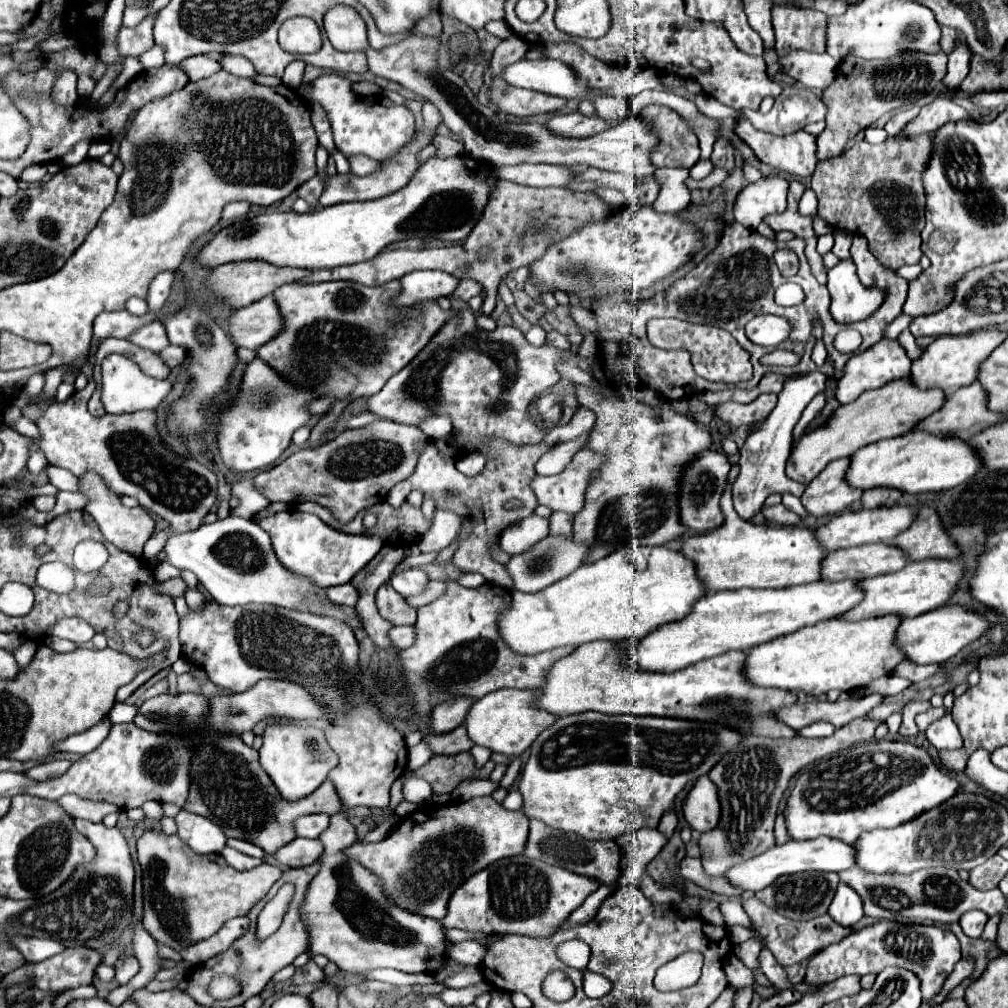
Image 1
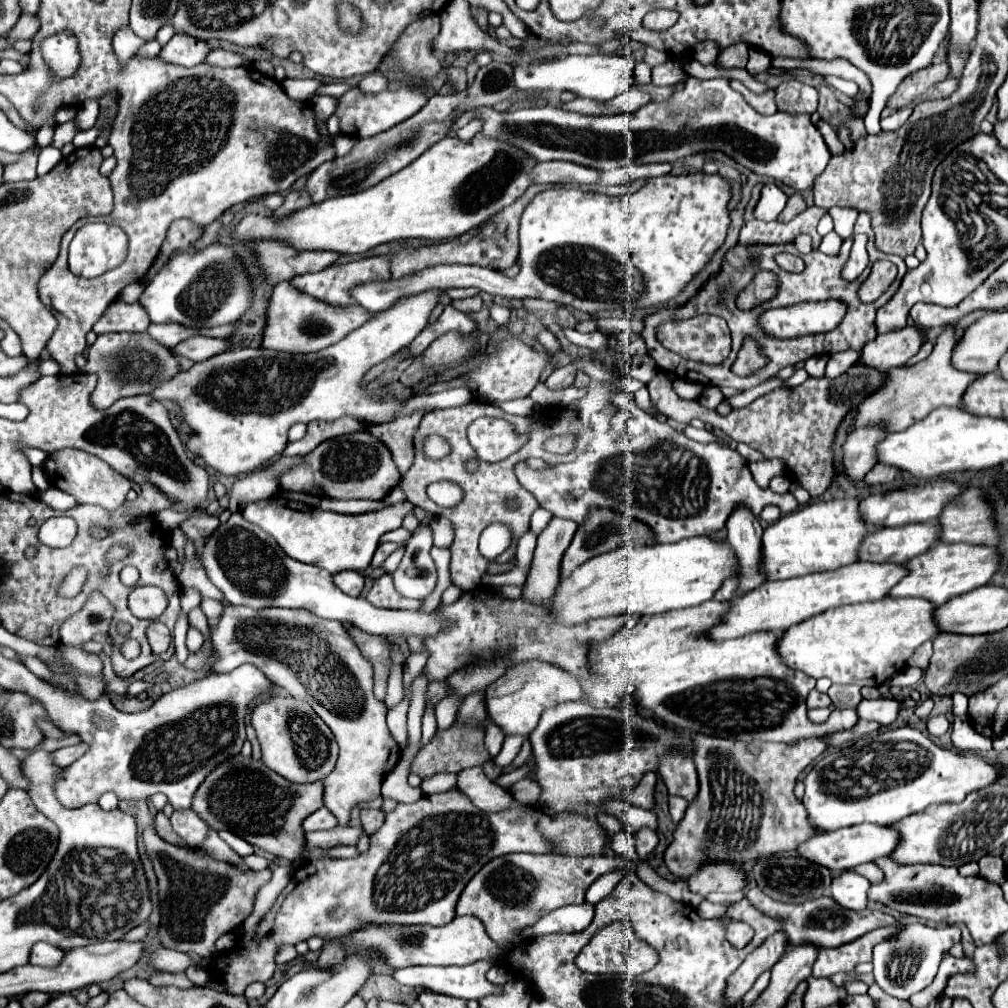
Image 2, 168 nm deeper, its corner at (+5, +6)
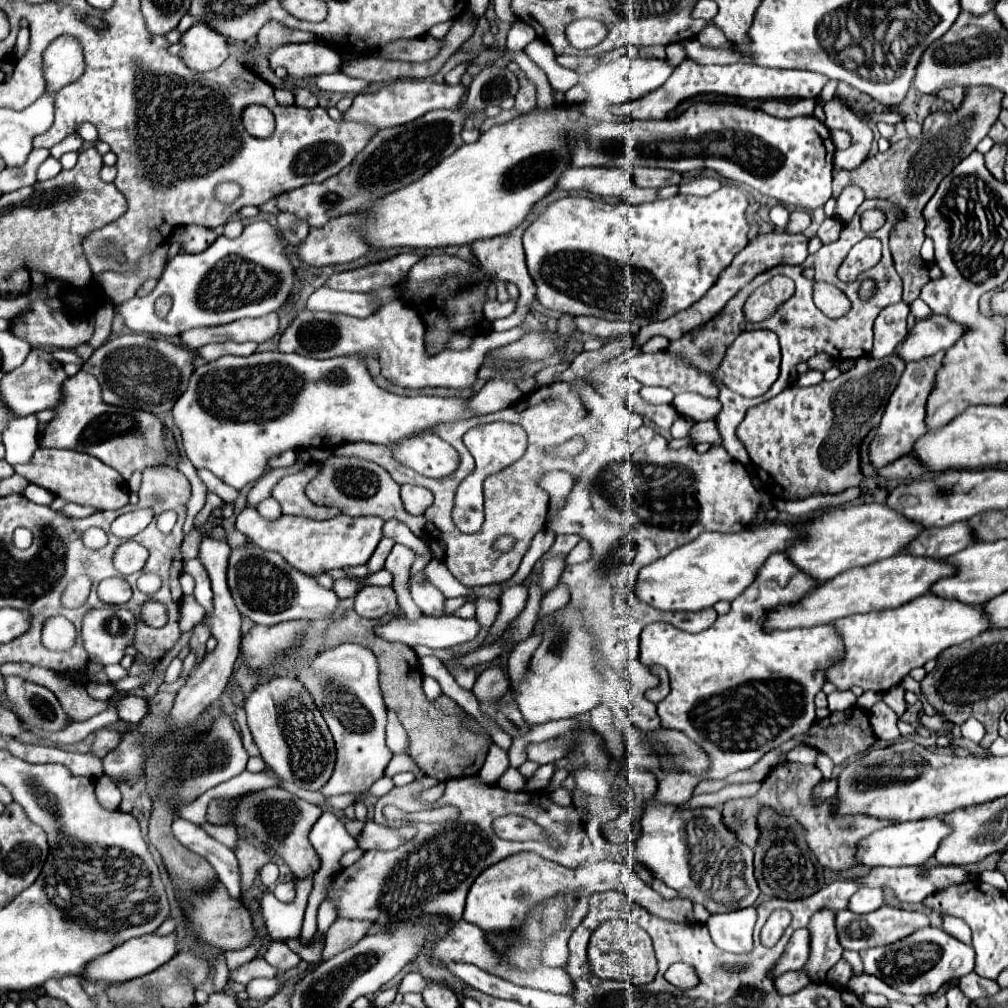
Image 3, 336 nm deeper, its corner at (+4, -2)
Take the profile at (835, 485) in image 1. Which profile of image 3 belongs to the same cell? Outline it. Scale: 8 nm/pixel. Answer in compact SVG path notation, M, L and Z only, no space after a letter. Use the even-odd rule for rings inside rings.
M939 351L939 353L931 355L931 357L907 363L897 389L889 397L889 403L887 403L887 409L883 413L881 425L879 425L877 435L875 435L875 439L871 443L871 449L869 449L871 463L877 469L887 465L887 463L891 463L891 461L895 461L897 457L903 457L903 453L909 453L911 445L915 445L915 441L919 437L923 437L923 433L929 431L927 425L925 425L925 403L927 403L929 391L933 387L935 375L943 367L943 355L945 353Z

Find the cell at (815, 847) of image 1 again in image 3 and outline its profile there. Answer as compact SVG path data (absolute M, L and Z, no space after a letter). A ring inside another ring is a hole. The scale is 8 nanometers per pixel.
M923 819L923 821L905 821L893 827L885 827L881 831L875 831L873 835L861 839L857 861L867 867L903 867L903 865L923 865L927 859L935 855L935 849L939 847L939 841L951 833L951 827L939 819Z

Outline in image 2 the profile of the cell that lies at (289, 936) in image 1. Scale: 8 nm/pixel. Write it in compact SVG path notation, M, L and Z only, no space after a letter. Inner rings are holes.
M450 789L438 795L424 795L420 801L402 805L398 803L392 813L386 815L384 825L370 835L370 847L366 853L354 859L320 857L304 863L292 875L292 881L278 895L272 909L262 917L256 927L254 939L240 939L236 947L226 953L218 953L214 965L210 965L210 983L216 979L226 985L226 993L242 995L244 989L254 983L266 983L276 969L276 953L284 945L298 945L310 937L322 937L326 941L340 939L348 931L366 923L398 923L398 925L446 925L454 919L454 907L458 895L466 883L494 857L508 853L548 853L550 845L538 833L530 815L518 809L504 809L500 813L484 813L472 805L472 801L460 791Z

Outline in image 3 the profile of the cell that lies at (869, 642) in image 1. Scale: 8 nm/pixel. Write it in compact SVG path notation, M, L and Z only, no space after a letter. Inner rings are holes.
M925 593L907 605L871 611L867 615L849 615L835 623L843 643L845 659L827 671L829 681L841 691L859 685L863 691L889 691L915 667L923 667L929 659L935 659L941 651L971 641L989 629L987 613L983 605L967 605L955 599L943 599L935 593Z

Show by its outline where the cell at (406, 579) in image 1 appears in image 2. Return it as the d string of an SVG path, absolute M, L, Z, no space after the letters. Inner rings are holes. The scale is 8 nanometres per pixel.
M422 523L420 527L422 529L410 537L404 559L392 573L396 591L412 599L424 599L436 585L436 567L430 557L432 529L428 523Z

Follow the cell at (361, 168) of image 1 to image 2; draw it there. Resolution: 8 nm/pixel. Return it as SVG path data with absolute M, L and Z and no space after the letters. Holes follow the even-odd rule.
M339 135L334 142L337 157L343 157L351 152L357 143L357 139L352 139L346 135Z

